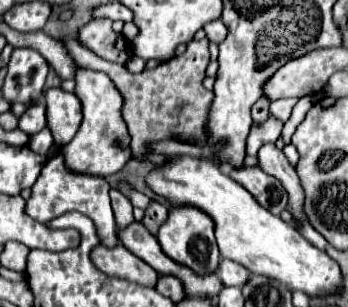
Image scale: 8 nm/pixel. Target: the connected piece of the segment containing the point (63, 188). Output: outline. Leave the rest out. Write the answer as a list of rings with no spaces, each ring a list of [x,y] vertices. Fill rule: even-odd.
[[[56,155],[54,159],[48,159],[46,165],[42,167],[40,177],[32,187],[32,195],[26,201],[26,213],[40,223],[48,223],[48,221],[64,215],[68,211],[84,213],[96,223],[96,229],[98,229],[98,235],[102,237],[102,243],[106,247],[114,247],[114,245],[118,245],[118,237],[116,237],[116,223],[114,223],[108,191],[110,191],[110,185],[106,183],[106,179],[94,177],[94,175],[70,173],[64,165],[64,157]]]

